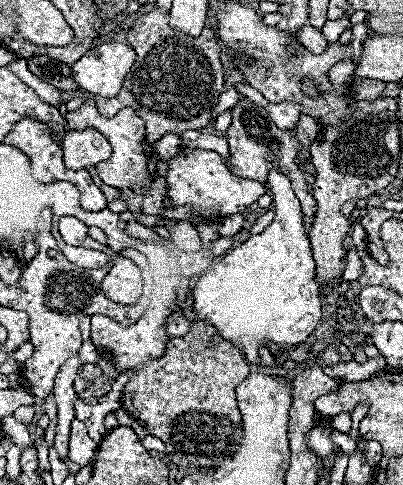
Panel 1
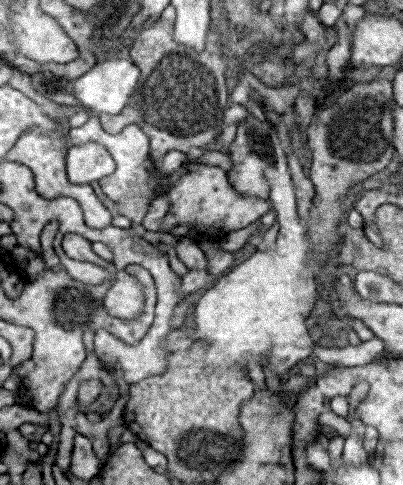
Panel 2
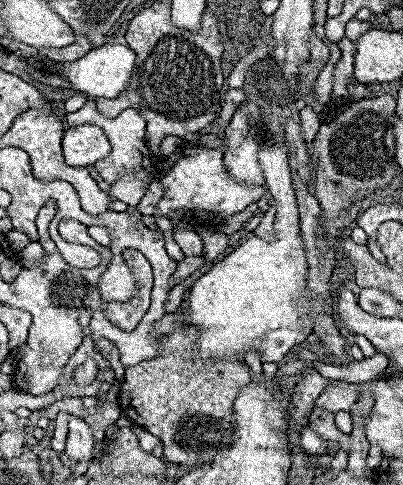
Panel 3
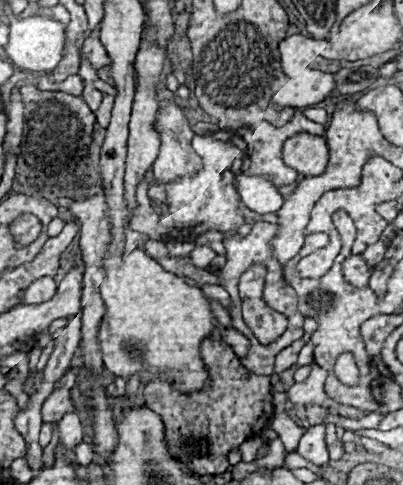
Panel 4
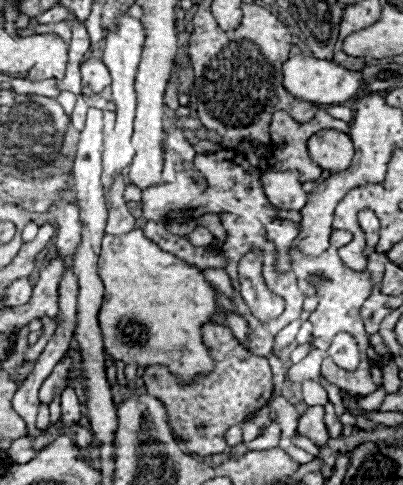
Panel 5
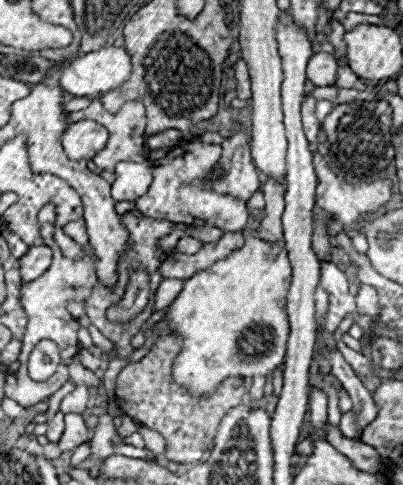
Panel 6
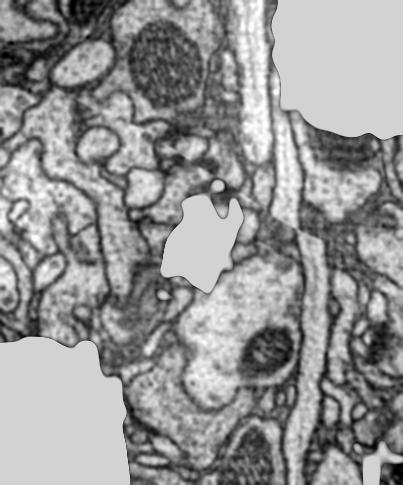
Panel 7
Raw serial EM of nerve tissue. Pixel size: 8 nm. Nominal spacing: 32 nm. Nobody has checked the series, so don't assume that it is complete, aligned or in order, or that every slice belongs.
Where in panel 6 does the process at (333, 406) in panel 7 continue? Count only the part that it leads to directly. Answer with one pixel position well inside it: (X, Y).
(319, 417)

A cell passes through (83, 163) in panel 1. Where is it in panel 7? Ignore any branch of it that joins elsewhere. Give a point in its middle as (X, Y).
(97, 145)

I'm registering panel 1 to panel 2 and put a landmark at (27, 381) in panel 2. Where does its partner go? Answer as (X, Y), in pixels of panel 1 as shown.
(23, 365)

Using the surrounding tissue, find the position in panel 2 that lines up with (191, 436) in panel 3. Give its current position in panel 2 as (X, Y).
(195, 452)

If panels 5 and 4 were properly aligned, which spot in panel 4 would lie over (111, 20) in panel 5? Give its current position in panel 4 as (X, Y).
(109, 1)

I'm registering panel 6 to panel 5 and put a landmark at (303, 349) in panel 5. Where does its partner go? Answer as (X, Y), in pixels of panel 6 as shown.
(86, 357)

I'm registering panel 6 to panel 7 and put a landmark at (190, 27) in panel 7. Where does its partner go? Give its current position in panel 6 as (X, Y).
(203, 35)

